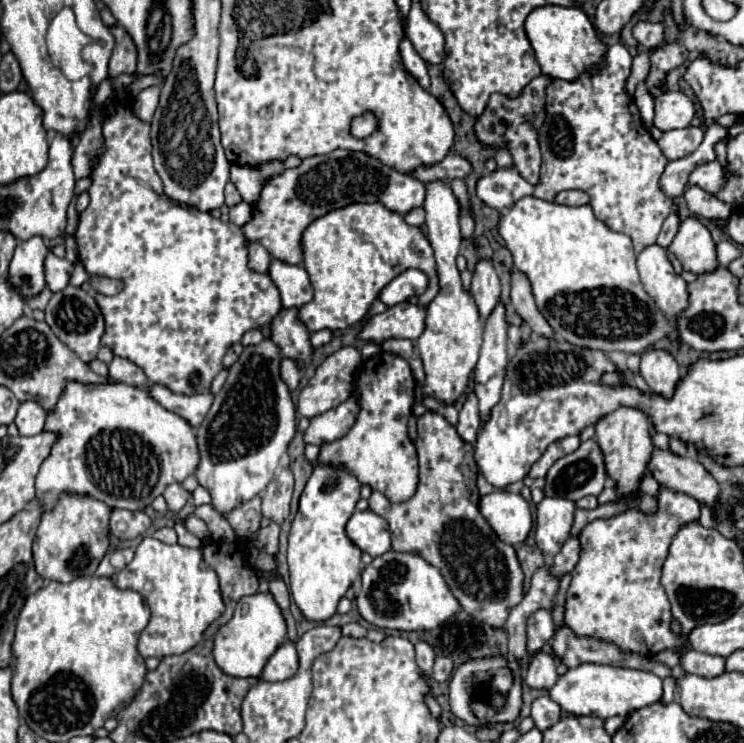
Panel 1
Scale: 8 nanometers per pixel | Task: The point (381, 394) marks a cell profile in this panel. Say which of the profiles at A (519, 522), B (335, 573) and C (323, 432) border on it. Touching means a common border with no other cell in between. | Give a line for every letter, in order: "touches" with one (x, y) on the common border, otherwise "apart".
A: apart
B: touches (341, 467)
C: touches (350, 427)

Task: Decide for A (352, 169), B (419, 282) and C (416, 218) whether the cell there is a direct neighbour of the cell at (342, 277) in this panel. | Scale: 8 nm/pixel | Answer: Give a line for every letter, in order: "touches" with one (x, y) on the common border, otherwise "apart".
A: touches (338, 209)
B: touches (405, 271)
C: touches (411, 225)

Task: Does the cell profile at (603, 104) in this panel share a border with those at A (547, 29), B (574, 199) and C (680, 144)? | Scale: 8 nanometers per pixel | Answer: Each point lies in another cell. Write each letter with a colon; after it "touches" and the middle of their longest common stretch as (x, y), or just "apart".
A: touches (585, 72)
B: touches (572, 189)
C: touches (661, 151)

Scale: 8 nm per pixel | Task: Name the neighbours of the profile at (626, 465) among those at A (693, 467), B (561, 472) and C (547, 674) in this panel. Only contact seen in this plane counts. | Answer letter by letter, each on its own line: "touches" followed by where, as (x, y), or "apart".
A: touches (649, 459)
B: touches (603, 456)
C: apart

